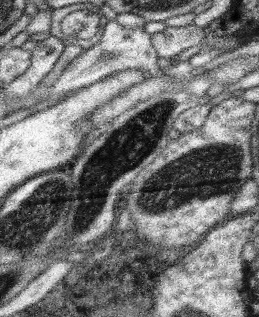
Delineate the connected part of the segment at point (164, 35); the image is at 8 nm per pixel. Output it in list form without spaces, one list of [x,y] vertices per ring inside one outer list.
[[[192,23],[181,27],[165,27],[150,36],[150,43],[159,58],[173,58],[181,50],[199,44],[207,33],[206,28]]]

